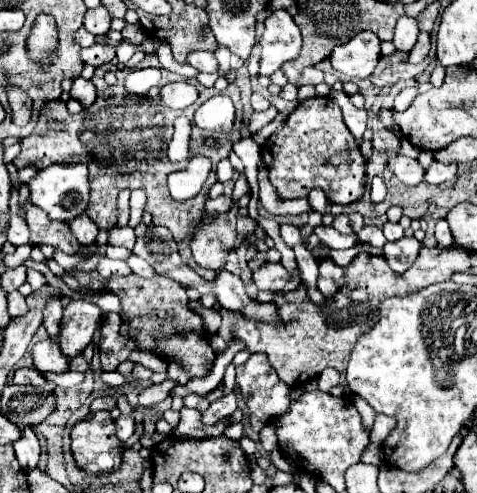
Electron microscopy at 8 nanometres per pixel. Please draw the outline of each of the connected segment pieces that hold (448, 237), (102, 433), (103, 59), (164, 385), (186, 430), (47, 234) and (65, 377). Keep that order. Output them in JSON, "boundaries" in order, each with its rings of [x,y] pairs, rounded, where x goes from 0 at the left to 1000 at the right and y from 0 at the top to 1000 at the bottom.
{"boundaries":[[[[920,444],[912,456],[912,485],[925,501],[945,501],[950,497],[950,473],[941,465],[941,452],[933,444]]],[[[199,834],[149,870],[149,919],[161,947],[187,963],[237,959],[258,927],[258,899],[241,882],[229,834]]],[[[191,91],[191,95],[182,95],[182,99],[170,103],[170,120],[182,132],[195,132],[195,136],[220,132],[237,116],[241,116],[241,95],[237,91]]],[[[346,771],[333,779],[323,779],[304,787],[291,799],[291,822],[298,826],[319,826],[338,811],[346,809],[354,795],[367,785],[358,771]]],[[[384,826],[379,834],[379,854],[375,862],[363,870],[367,886],[400,886],[400,890],[438,890],[438,886],[455,886],[484,862],[484,850],[472,846],[447,862],[426,858],[426,842],[417,830],[392,830]]],[[[65,408],[52,412],[52,448],[65,469],[65,497],[111,497],[132,513],[161,513],[170,505],[161,481],[149,473],[145,456],[132,448],[111,448],[90,432],[90,424],[73,420]]],[[[143,753],[134,759],[94,755],[88,761],[99,773],[99,781],[92,781],[90,789],[101,797],[111,795],[117,785],[145,787],[157,783],[176,769],[174,757],[155,753]]]]}

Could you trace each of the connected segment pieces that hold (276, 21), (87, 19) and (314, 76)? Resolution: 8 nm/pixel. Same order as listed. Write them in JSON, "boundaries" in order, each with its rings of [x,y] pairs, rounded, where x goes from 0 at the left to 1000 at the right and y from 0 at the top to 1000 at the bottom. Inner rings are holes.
{"boundaries":[[[[572,22],[556,39],[556,67],[547,75],[547,152],[564,156],[593,128],[618,120],[631,103],[635,79],[623,47],[602,22]]],[[[208,10],[199,18],[182,18],[178,34],[174,34],[174,55],[195,67],[195,71],[220,71],[233,55],[233,26],[224,22],[220,10]]],[[[644,136],[644,140],[635,140],[627,172],[665,172],[673,164],[677,164],[677,144],[669,144],[660,136]]]]}

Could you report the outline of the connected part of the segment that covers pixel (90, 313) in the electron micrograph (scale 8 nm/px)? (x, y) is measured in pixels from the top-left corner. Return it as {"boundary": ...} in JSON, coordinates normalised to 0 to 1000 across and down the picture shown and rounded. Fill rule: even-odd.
{"boundary":[[[153,606],[136,623],[124,680],[124,704],[132,708],[136,724],[170,716],[191,696],[208,643],[212,627],[187,606]]]}

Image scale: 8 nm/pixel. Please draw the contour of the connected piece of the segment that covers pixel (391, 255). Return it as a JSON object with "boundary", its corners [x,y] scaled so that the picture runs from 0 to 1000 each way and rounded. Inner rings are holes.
{"boundary":[[[845,481],[836,489],[807,493],[803,521],[828,554],[849,554],[849,546],[857,546],[878,517],[878,505],[883,493],[870,481]]]}

